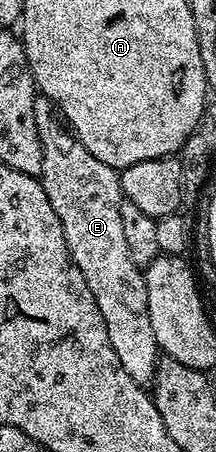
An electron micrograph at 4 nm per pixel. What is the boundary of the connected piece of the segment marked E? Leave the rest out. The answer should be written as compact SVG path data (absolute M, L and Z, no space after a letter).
M36 97L33 116L37 116L37 136L41 136L41 172L37 177L45 188L45 196L49 196L49 204L53 204L53 212L57 212L57 220L61 220L73 264L81 268L81 276L85 276L85 284L89 284L89 292L93 292L93 300L97 300L101 316L105 316L109 344L113 344L113 352L117 352L121 368L125 368L139 386L146 387L155 377L155 365L159 363L161 351L153 336L153 324L149 324L147 279L144 271L133 264L133 256L129 256L129 248L125 244L125 227L121 225L121 204L125 199L119 186L119 174L109 164L101 164L101 160L97 160L97 156L79 142L57 117L55 105L49 99Z

